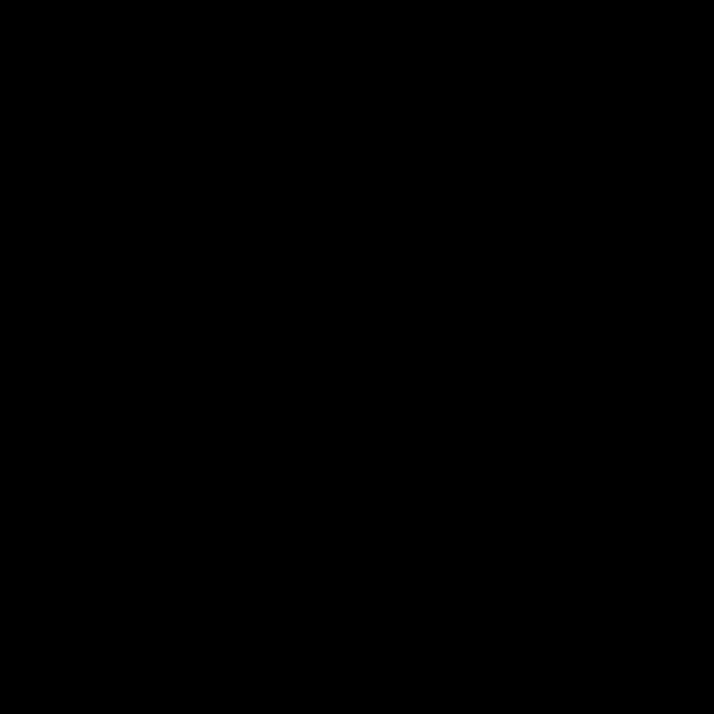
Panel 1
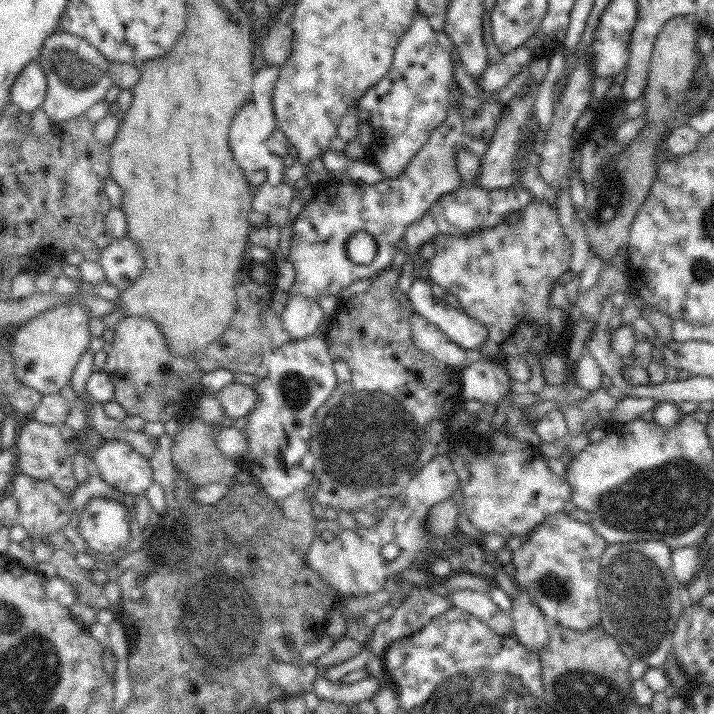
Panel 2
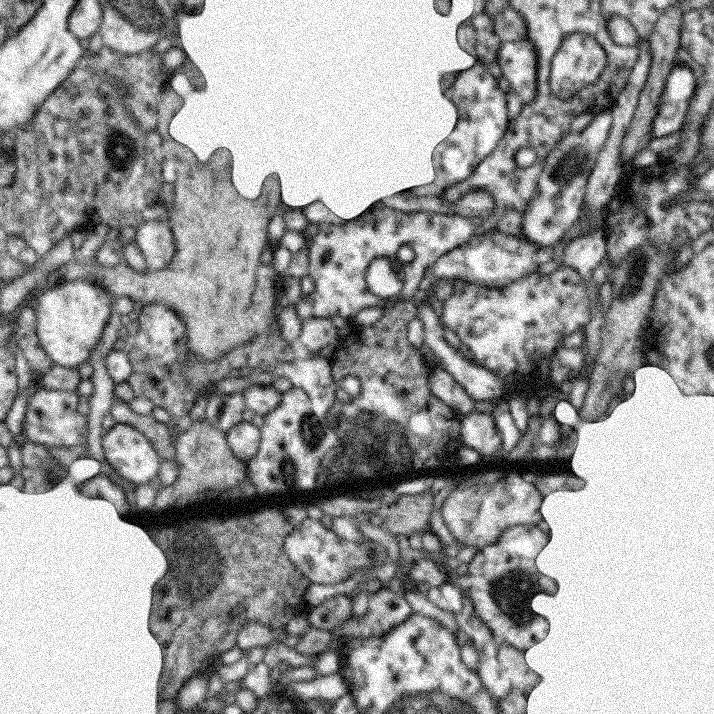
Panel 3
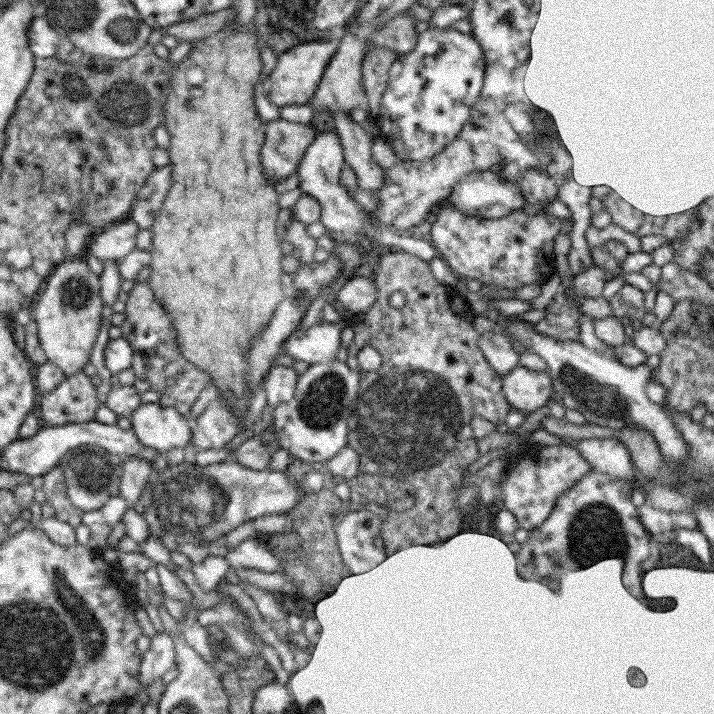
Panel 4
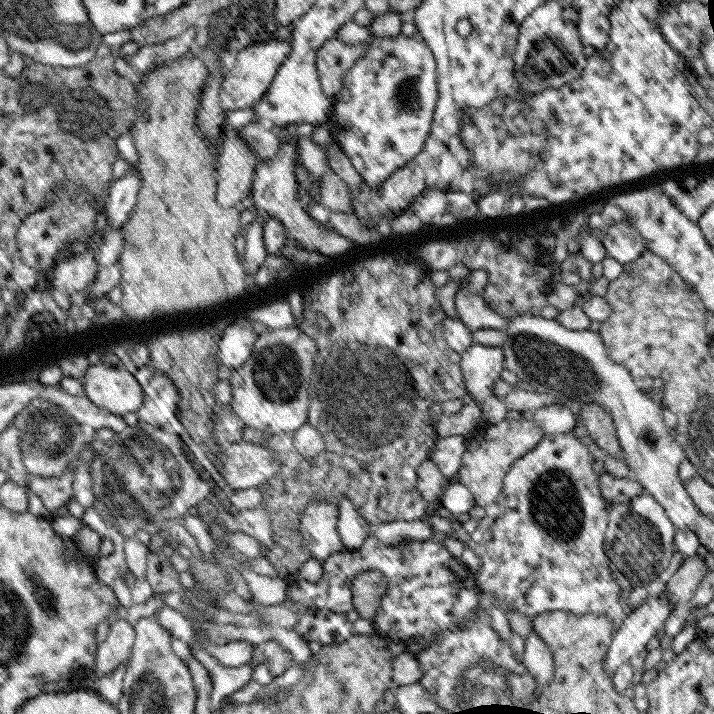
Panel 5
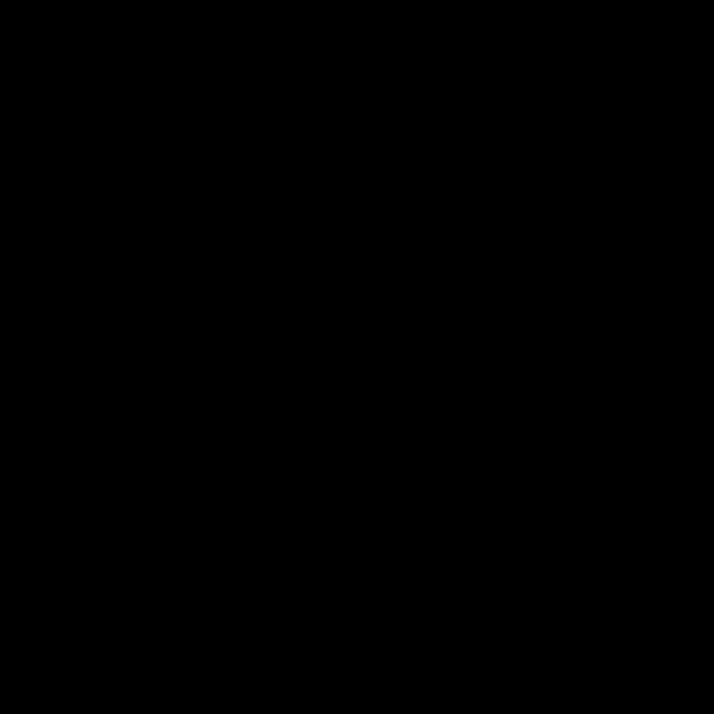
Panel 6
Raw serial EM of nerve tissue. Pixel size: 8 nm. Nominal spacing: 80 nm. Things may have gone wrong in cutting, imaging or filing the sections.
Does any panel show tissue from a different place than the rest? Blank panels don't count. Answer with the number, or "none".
none

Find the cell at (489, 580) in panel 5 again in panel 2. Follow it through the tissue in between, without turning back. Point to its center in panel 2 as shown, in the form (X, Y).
(559, 564)

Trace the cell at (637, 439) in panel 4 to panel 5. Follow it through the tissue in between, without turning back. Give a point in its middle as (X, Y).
(598, 420)

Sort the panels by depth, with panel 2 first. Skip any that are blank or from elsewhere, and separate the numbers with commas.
2, 3, 4, 5

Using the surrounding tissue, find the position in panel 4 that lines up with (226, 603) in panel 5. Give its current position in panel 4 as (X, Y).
(264, 622)

